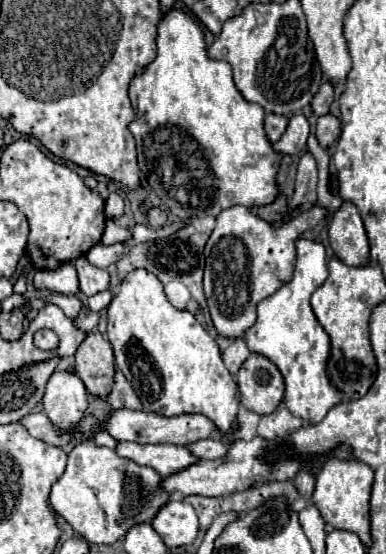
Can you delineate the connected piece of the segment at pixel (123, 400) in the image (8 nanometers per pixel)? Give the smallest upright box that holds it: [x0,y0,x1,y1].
[105,368,143,410]

